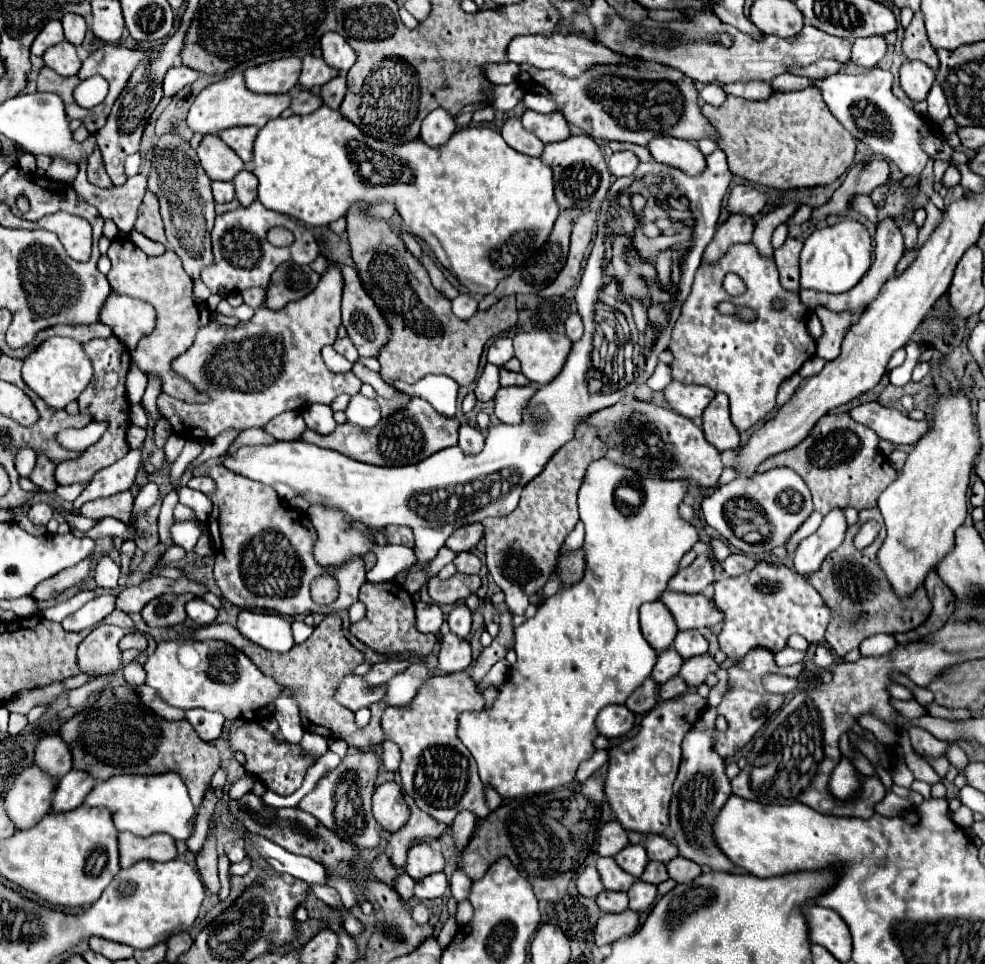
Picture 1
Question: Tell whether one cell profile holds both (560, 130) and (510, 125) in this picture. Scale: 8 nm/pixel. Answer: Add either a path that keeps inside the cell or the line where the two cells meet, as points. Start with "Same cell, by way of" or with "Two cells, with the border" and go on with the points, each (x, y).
Two cells, with the border (520, 119), (523, 128), (535, 134), (535, 136), (537, 136), (537, 138), (539, 138), (541, 142), (544, 142), (544, 144)

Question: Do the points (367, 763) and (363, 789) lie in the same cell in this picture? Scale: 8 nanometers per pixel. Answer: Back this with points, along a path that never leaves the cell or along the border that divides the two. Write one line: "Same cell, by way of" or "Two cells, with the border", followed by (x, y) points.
Same cell, by way of (367, 776)

